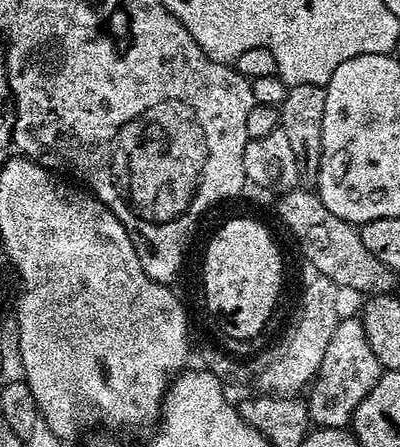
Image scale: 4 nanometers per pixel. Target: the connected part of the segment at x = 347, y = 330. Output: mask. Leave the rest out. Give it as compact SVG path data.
M341 319L334 330L334 338L330 338L330 346L326 346L326 354L328 356L322 358L322 366L306 396L308 418L317 428L348 428L354 410L358 410L366 394L374 390L382 375L370 338L366 336L363 319Z

